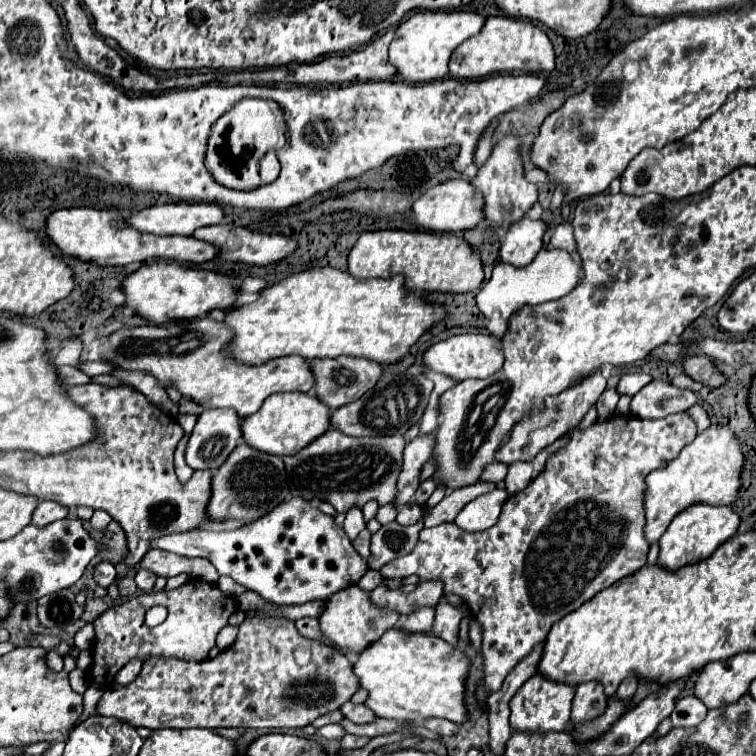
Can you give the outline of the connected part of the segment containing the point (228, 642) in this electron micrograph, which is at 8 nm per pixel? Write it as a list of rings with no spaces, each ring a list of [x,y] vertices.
[[[229,624],[222,628],[220,634],[218,634],[218,640],[216,640],[216,646],[218,646],[220,650],[232,646],[234,640],[236,640],[236,636],[238,636],[238,628],[240,628],[240,626],[232,626]]]

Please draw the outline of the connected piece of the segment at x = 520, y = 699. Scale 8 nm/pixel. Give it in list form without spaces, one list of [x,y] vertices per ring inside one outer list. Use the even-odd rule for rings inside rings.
[[[534,674],[526,684],[514,694],[514,700],[510,700],[510,728],[514,732],[536,732],[536,734],[548,734],[548,732],[562,732],[564,726],[570,720],[570,704],[574,698],[574,686],[552,682],[542,678],[540,674]]]

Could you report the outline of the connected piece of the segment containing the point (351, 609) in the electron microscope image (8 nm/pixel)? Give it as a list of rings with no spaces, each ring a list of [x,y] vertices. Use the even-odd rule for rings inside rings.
[[[350,586],[350,588],[336,592],[326,602],[322,616],[318,618],[322,636],[328,638],[332,642],[332,648],[340,650],[342,654],[362,652],[362,648],[366,648],[366,644],[378,640],[382,636],[382,632],[390,626],[396,626],[396,622],[398,622],[396,612],[382,612],[380,608],[374,608],[374,604],[370,604],[368,592],[360,590],[358,586]]]

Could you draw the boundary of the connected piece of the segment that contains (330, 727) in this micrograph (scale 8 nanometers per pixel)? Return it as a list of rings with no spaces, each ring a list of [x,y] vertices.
[[[326,724],[322,728],[316,728],[316,736],[322,736],[322,738],[342,738],[344,730],[338,724]]]

